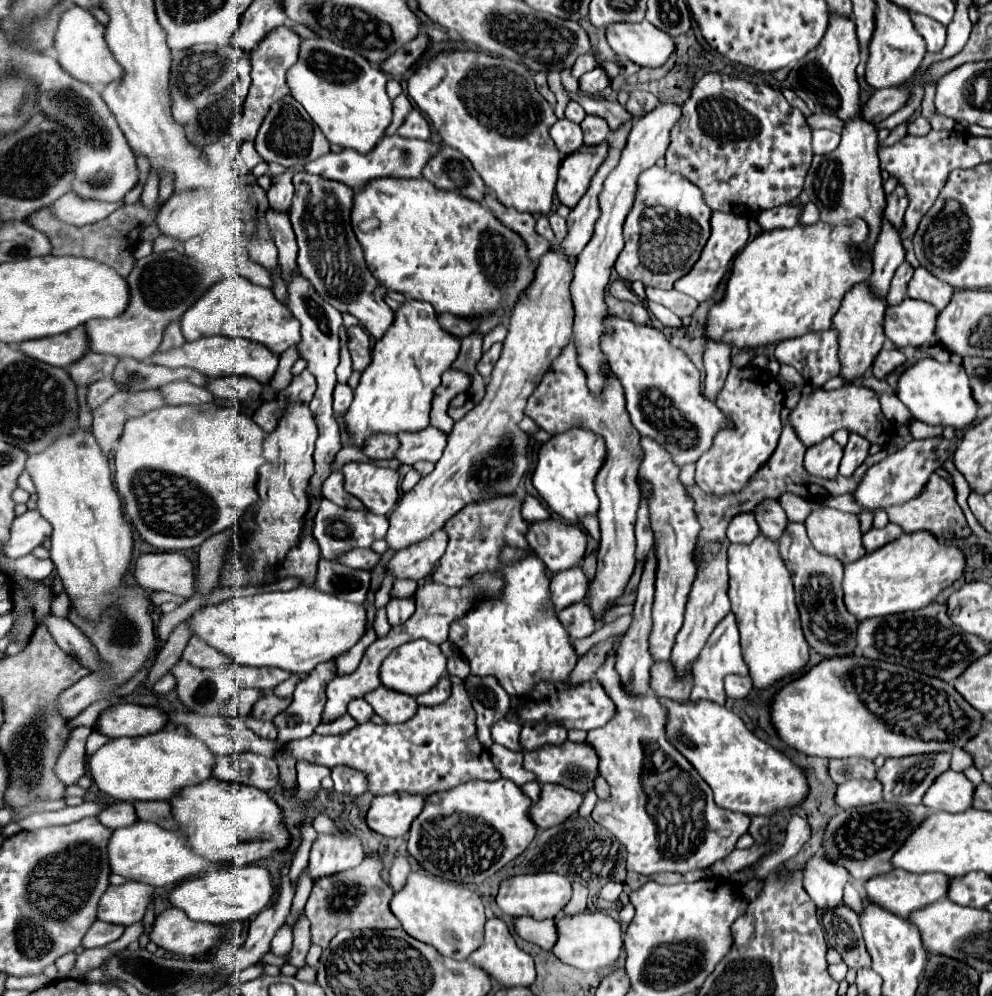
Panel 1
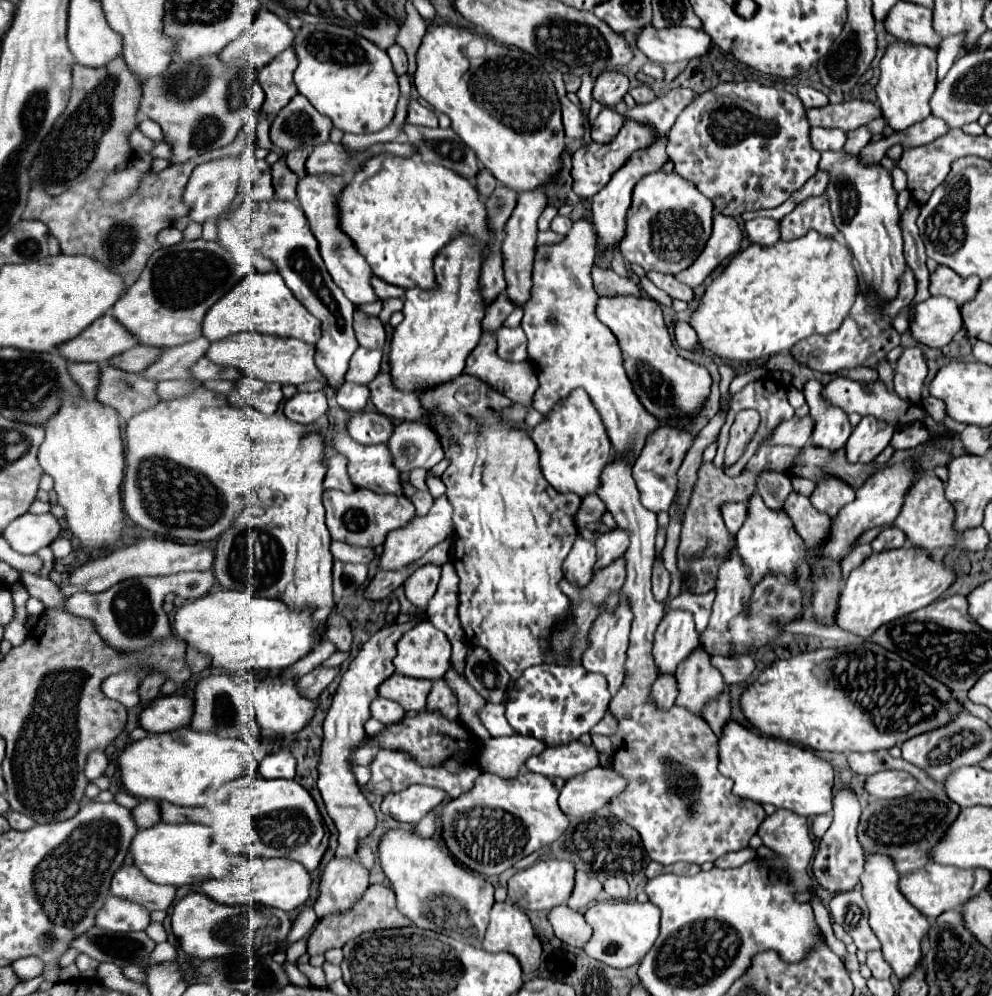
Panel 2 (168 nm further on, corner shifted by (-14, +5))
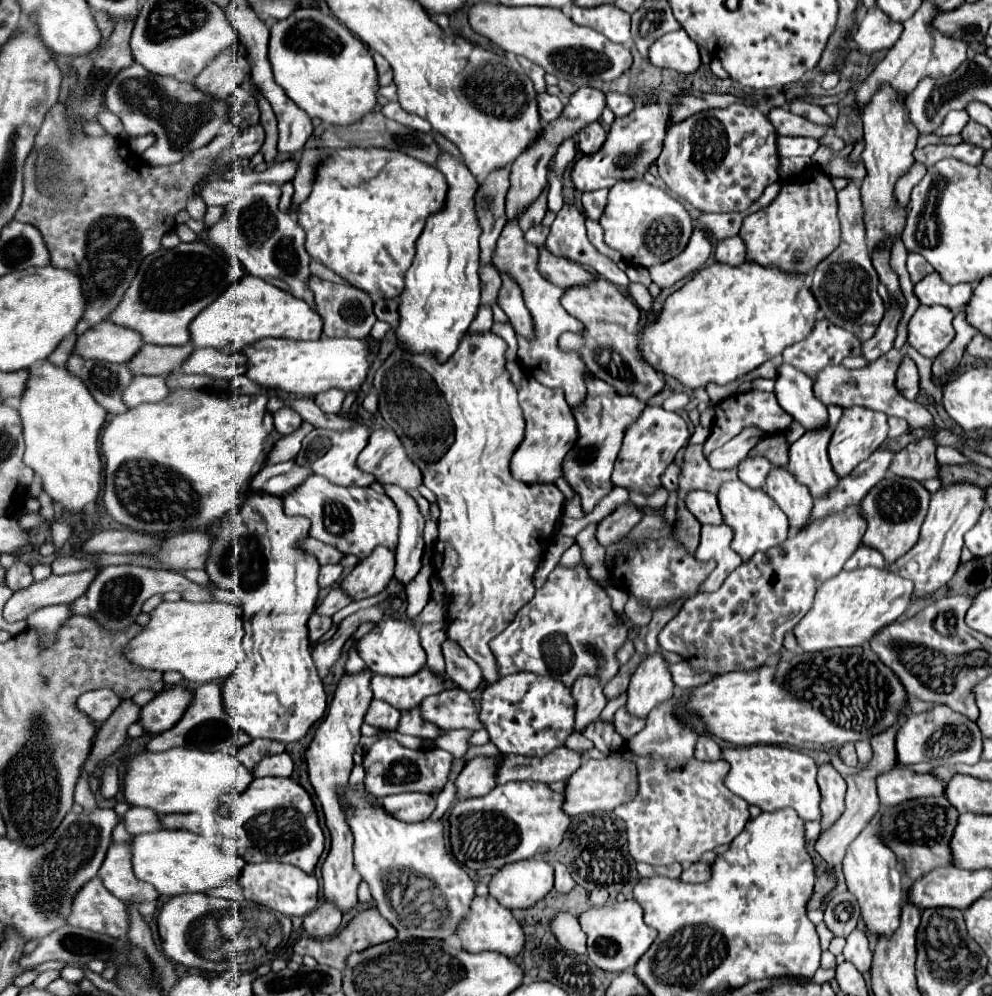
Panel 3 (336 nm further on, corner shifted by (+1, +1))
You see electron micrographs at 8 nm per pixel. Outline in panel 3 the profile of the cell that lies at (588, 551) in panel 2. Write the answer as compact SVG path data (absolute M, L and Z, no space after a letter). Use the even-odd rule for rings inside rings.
M579 563L575 569L555 567L549 573L545 585L537 591L537 595L517 613L517 619L501 635L497 635L493 643L489 643L489 647L497 659L499 677L531 671L537 675L549 675L553 679L559 679L561 683L565 683L565 687L573 687L573 683L581 675L597 675L601 685L613 679L621 667L615 655L625 641L627 641L627 627L617 623L611 599L593 579L589 579L585 565Z

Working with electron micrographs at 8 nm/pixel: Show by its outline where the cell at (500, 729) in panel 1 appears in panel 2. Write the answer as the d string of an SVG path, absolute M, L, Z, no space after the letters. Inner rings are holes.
M486 703L486 707L480 711L480 719L482 719L482 723L486 725L486 729L490 731L492 737L516 735L516 731L512 731L512 725L508 723L508 719L504 715L504 707L502 705Z

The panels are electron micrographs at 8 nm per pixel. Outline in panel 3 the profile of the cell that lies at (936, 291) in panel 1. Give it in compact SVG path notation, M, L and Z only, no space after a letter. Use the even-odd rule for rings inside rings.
M937 273L927 275L923 281L915 285L915 295L925 305L943 305L951 309L961 309L969 303L973 295L973 287L969 283L949 285Z

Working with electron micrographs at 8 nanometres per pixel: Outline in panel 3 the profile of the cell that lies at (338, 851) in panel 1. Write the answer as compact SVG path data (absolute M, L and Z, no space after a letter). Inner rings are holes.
M325 901L323 905L319 905L315 911L311 911L303 919L303 927L309 937L329 939L339 931L341 919L343 919L341 911L335 905L331 905L329 901Z

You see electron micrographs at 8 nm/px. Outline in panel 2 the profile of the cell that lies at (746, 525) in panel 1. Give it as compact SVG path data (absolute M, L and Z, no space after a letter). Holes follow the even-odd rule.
M728 503L724 505L724 523L732 533L738 533L748 515L746 503Z

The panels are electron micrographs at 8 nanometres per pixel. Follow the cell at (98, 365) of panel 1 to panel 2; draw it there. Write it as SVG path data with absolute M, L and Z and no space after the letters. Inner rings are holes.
M136 345L120 355L114 355L108 365L114 365L114 367L120 367L124 371L130 371L130 373L140 373L144 371L148 365L152 365L156 361L156 357L162 353L162 349L156 349L156 347L148 347L148 345Z

